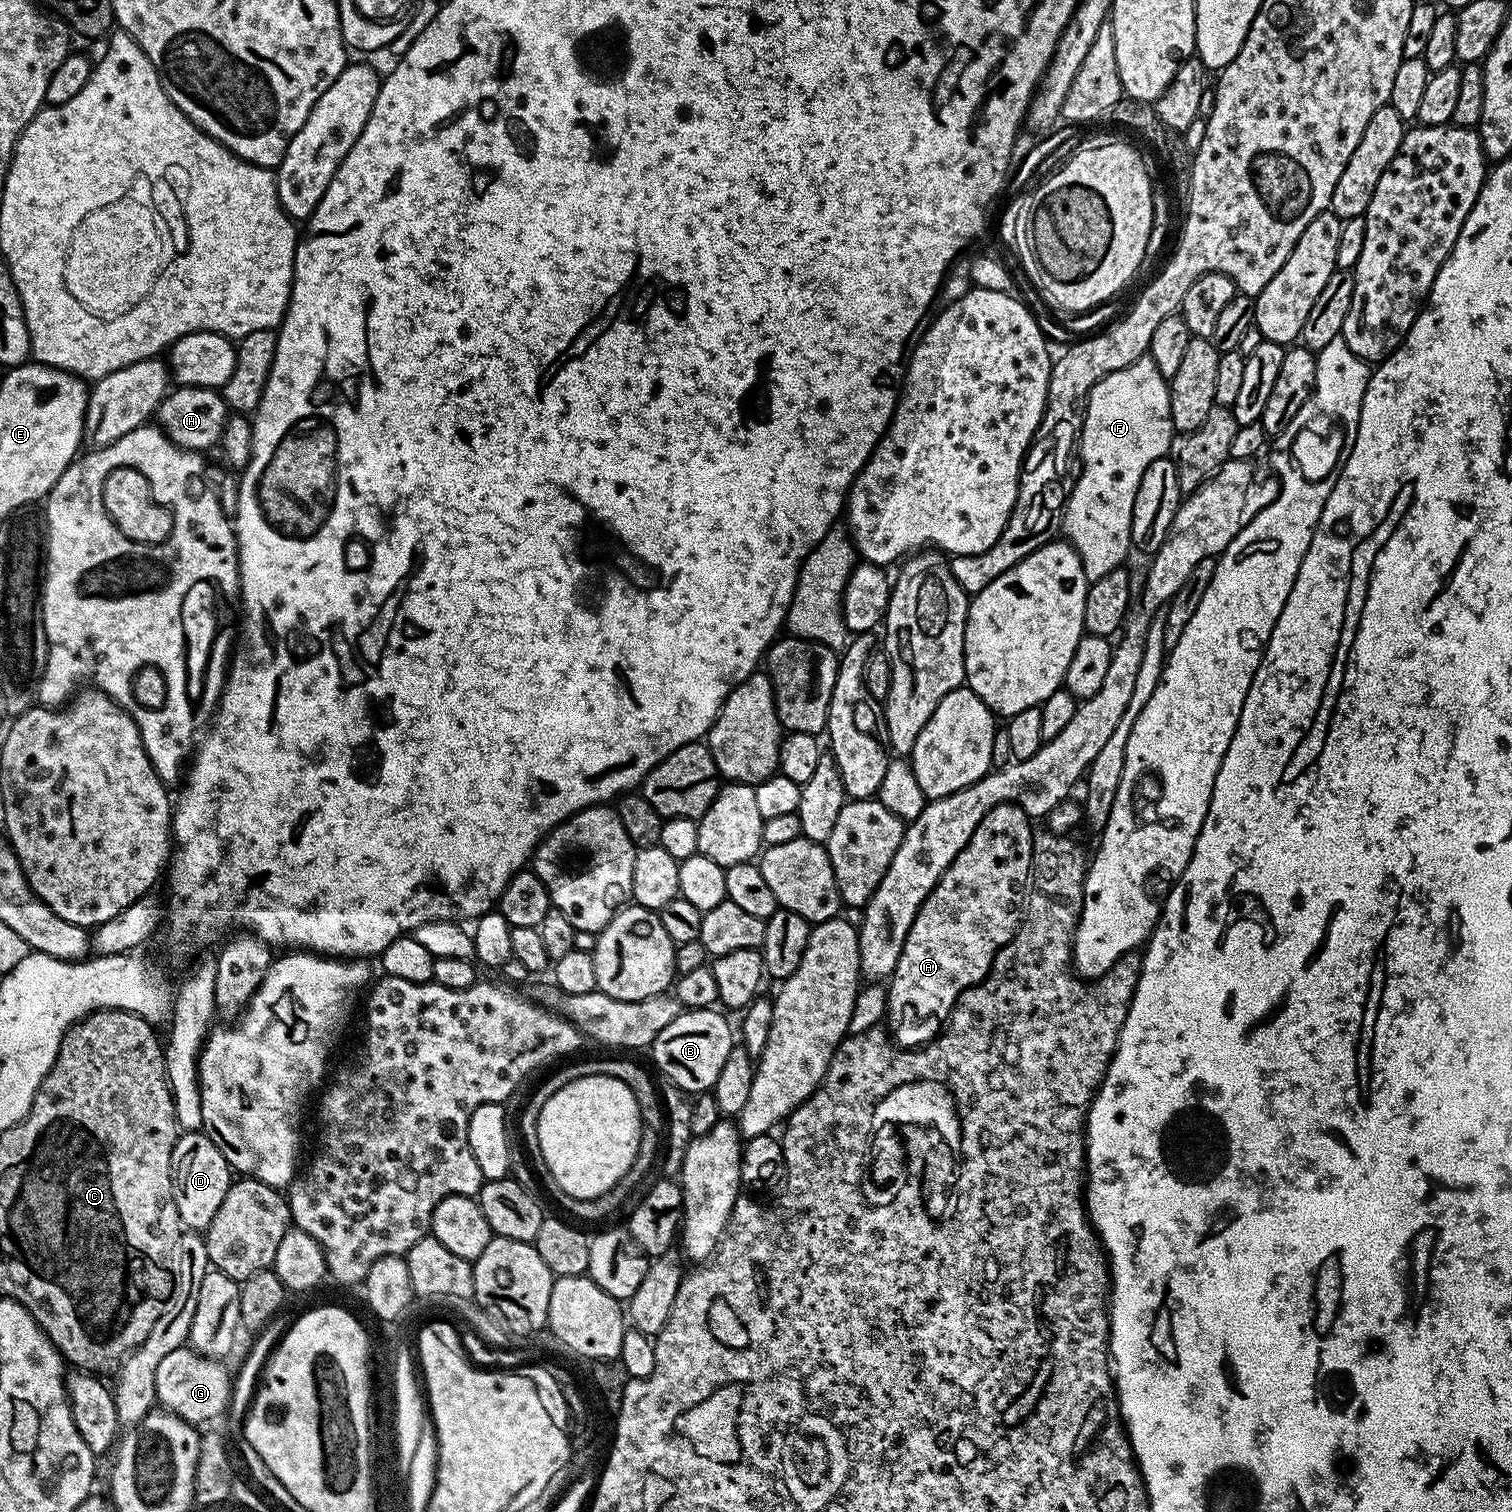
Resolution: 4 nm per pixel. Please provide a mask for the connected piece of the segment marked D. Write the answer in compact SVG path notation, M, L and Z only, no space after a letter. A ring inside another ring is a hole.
M202 1130L185 1131L177 1137L174 1154L171 1155L171 1170L181 1225L191 1231L205 1231L214 1220L234 1178L225 1156Z

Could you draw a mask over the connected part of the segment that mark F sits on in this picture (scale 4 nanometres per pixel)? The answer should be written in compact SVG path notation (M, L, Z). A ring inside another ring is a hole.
M1150 358L1134 361L1130 366L1110 374L1097 382L1088 394L1088 406L1084 410L1084 428L1078 441L1078 460L1084 463L1079 469L1076 485L1062 513L1062 532L1067 543L1080 555L1080 561L1089 581L1110 574L1110 570L1125 563L1132 547L1132 511L1138 494L1138 482L1146 474L1150 462L1158 462L1168 456L1174 429L1170 414L1169 381L1154 366Z

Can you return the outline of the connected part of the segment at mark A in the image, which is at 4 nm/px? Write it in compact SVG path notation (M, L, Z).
M996 804L982 818L970 842L954 858L943 877L919 908L906 938L902 957L892 973L886 991L886 1026L899 1047L921 1047L936 1038L951 1017L957 998L988 976L995 954L1012 940L1023 921L1026 889L1032 874L1031 863L1000 864L1000 852L1031 853L1033 821L1016 804Z

